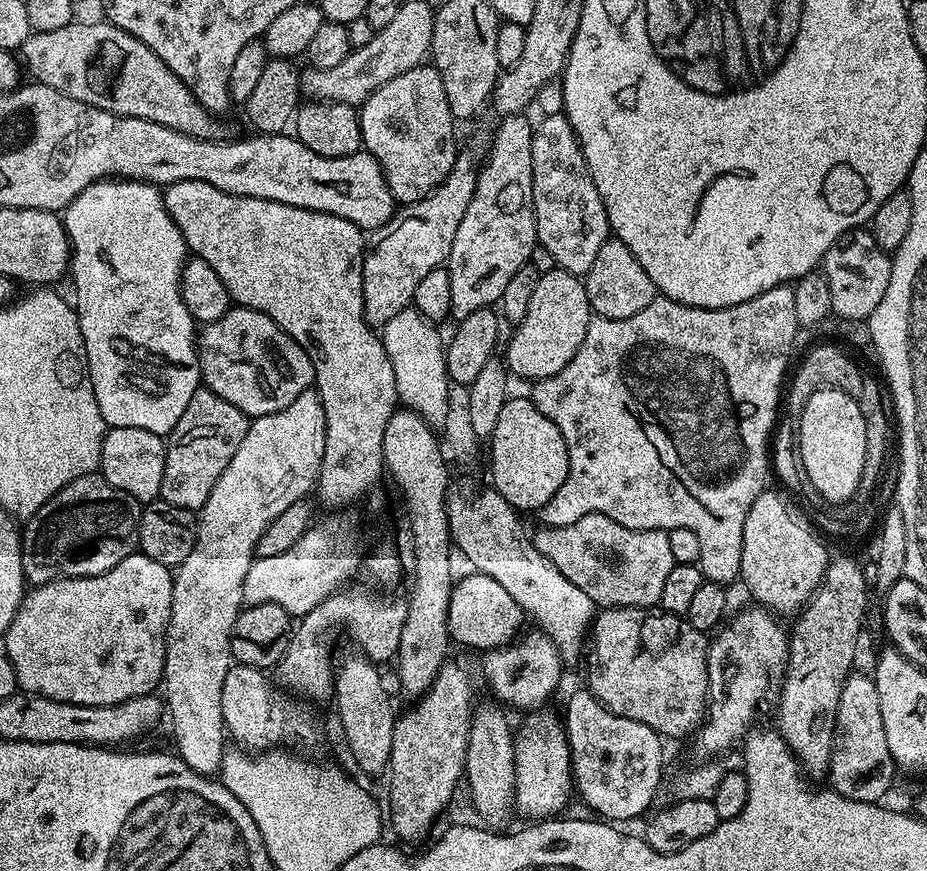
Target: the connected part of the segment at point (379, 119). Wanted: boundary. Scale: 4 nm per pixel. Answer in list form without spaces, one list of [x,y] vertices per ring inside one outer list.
[[[435,66],[411,68],[390,78],[359,105],[358,115],[363,151],[380,163],[385,174],[396,172],[394,195],[401,205],[429,196],[450,174],[458,151],[457,125]]]

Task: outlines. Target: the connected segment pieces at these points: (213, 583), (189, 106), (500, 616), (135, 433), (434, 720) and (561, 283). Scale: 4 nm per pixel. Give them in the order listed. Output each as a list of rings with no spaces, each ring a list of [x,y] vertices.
[[[315,390],[298,394],[298,398],[294,398],[286,410],[255,417],[249,423],[246,438],[242,438],[238,450],[234,450],[230,466],[222,470],[222,478],[218,478],[218,482],[214,482],[214,490],[210,490],[210,498],[206,498],[206,502],[198,509],[194,550],[190,550],[190,554],[186,554],[186,558],[175,569],[162,696],[170,720],[172,716],[172,736],[176,739],[175,755],[202,776],[215,777],[224,757],[226,729],[222,714],[222,686],[234,663],[232,631],[234,622],[242,611],[242,586],[256,556],[256,547],[274,518],[290,510],[294,502],[305,499],[309,495],[307,492],[317,487],[325,450],[326,410],[322,406],[319,392]]]
[[[103,22],[94,26],[82,26],[70,23],[62,30],[33,32],[32,37],[19,48],[18,52],[23,63],[27,67],[28,64],[32,67],[32,72],[36,75],[33,77],[39,83],[65,92],[70,98],[78,98],[78,102],[86,102],[95,108],[113,112],[115,116],[146,118],[150,122],[170,126],[170,130],[178,130],[199,140],[220,142],[229,135],[227,126],[220,121],[223,119],[206,111],[196,101],[191,90],[168,69],[166,62],[162,62],[162,58],[158,58],[158,54],[150,50],[150,46],[138,42],[138,38],[134,38],[126,30],[115,28],[113,24]]]
[[[473,571],[471,575],[461,580],[459,577],[453,583],[448,611],[448,635],[455,643],[457,640],[468,648],[505,648],[521,635],[526,613],[518,606],[518,602],[514,602],[514,598],[510,598],[510,594],[506,594],[506,589],[499,582],[494,582],[494,578],[483,576],[478,571]]]
[[[138,426],[108,428],[105,431],[98,472],[106,482],[110,482],[110,486],[130,494],[138,501],[151,502],[160,495],[165,470],[165,437],[150,434],[150,430],[138,430]]]
[[[453,662],[445,663],[444,667],[440,669],[439,674],[434,678],[434,682],[428,688],[428,691],[423,696],[415,701],[416,704],[408,713],[401,715],[397,719],[394,726],[394,738],[392,739],[392,756],[388,760],[386,769],[386,777],[388,776],[388,808],[386,804],[386,820],[392,823],[392,828],[404,840],[420,840],[432,828],[432,823],[439,818],[443,812],[444,807],[452,800],[452,795],[456,792],[456,783],[462,780],[465,775],[465,760],[467,758],[468,736],[471,730],[471,724],[474,713],[474,706],[472,706],[472,692],[468,689],[468,672],[460,664],[452,664]]]
[[[558,267],[542,272],[538,286],[534,286],[534,295],[530,297],[526,318],[515,325],[513,332],[516,333],[508,344],[507,371],[527,382],[545,380],[558,374],[558,370],[578,354],[578,346],[582,346],[582,338],[586,338],[586,326],[590,326],[593,315],[581,277]]]

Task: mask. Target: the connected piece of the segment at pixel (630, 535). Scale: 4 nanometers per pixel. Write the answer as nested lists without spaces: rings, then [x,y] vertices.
[[[602,514],[578,518],[578,522],[568,526],[540,526],[537,529],[534,532],[536,549],[546,554],[546,558],[550,558],[550,562],[554,562],[554,566],[558,566],[578,590],[583,590],[593,604],[604,608],[659,605],[662,586],[676,565],[674,554],[670,554],[667,531],[635,532]]]

